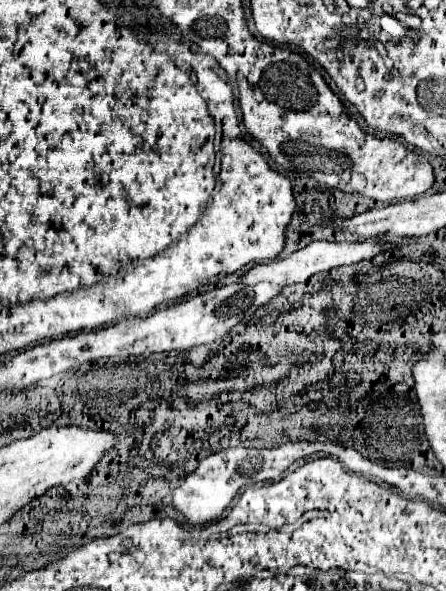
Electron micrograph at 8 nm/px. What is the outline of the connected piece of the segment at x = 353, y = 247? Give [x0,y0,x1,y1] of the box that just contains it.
[240,240,394,286]

